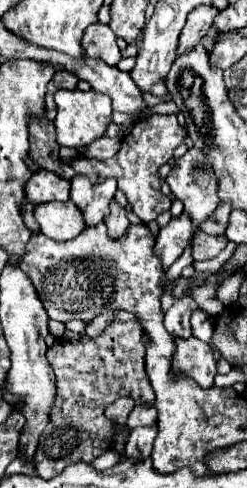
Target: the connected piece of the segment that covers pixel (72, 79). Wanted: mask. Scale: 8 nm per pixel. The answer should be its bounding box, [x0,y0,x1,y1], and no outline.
[46,70,78,108]

